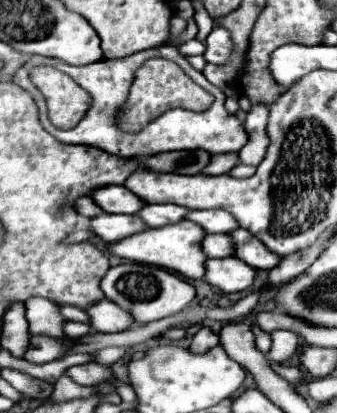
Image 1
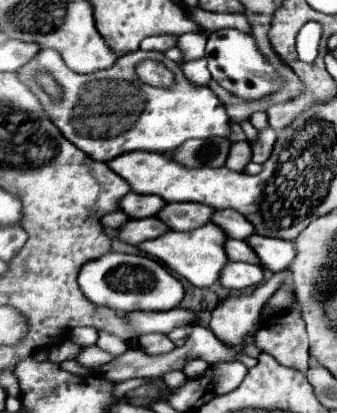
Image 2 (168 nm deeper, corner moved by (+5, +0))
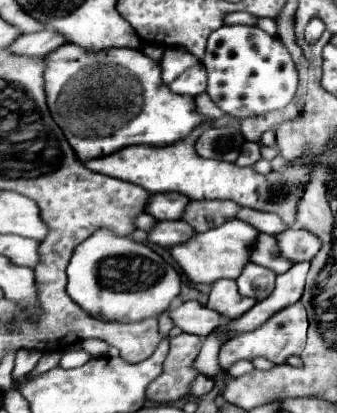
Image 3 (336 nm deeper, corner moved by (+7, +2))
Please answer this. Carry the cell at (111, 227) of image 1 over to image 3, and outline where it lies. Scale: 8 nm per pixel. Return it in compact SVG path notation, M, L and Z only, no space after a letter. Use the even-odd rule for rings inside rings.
M177 220L177 222L157 222L157 226L153 226L151 232L147 232L147 242L159 244L163 248L169 248L173 244L189 240L193 234L195 234L195 230L187 222L183 222L183 220Z

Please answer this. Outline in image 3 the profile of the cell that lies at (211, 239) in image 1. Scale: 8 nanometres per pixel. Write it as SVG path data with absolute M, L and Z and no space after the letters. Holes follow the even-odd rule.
M259 234L257 242L251 246L251 262L267 266L277 274L283 274L293 266L291 262L287 262L277 254L277 242L273 240L273 236L265 236L265 234Z

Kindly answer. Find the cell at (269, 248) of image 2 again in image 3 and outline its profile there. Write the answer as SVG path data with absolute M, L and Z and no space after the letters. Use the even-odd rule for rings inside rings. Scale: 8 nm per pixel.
M289 228L283 230L281 234L275 234L275 240L277 240L279 254L293 264L309 262L321 248L319 240L313 234L297 228Z

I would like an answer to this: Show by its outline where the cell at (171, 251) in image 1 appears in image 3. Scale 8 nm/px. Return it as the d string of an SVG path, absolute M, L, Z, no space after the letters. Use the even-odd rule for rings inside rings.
M229 220L215 230L195 234L189 238L189 242L183 242L181 246L171 246L169 254L177 262L177 266L183 270L183 274L193 284L213 284L223 278L237 278L243 270L243 266L249 262L249 248L257 238L257 230L241 220Z

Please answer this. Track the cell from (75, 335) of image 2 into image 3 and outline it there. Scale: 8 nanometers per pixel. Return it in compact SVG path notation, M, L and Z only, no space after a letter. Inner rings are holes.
M85 340L83 342L83 350L87 350L89 354L93 354L95 358L101 358L107 352L107 344L99 342L99 340Z

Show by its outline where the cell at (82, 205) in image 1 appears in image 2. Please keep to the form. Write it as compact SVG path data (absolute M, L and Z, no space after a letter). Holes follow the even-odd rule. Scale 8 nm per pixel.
M117 210L117 212L111 212L111 214L103 216L103 224L109 226L109 228L121 228L129 220L131 220L131 216L127 216L123 210Z

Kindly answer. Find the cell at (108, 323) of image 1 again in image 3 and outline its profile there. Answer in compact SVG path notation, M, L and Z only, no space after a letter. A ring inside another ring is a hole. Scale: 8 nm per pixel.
M183 302L181 306L167 310L167 312L175 326L179 326L183 332L189 332L195 336L211 334L223 322L221 314L201 306L199 302Z

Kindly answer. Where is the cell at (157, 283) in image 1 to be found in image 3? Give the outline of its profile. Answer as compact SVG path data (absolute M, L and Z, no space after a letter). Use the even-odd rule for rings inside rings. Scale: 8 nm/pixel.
M97 230L81 246L77 246L67 268L67 276L69 276L67 294L87 314L93 314L95 318L119 320L119 322L137 322L149 316L163 314L173 302L173 298L179 296L179 288L181 288L179 272L169 262L165 262L159 254L155 254L147 244L139 244L133 242L131 238L115 236L111 230Z

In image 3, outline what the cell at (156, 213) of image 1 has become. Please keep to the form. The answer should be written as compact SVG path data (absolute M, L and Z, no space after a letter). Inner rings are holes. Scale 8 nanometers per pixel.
M191 200L181 220L189 222L197 232L207 232L235 218L237 210L239 206L231 200Z

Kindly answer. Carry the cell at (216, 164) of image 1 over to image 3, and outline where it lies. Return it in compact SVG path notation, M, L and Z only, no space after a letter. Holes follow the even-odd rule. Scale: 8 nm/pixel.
M243 142L241 154L237 158L237 166L253 166L261 158L259 154L259 142Z

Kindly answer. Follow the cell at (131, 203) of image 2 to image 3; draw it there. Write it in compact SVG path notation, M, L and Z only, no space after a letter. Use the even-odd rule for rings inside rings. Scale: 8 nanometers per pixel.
M177 192L169 194L151 194L149 202L145 204L145 214L163 214L163 216L153 216L157 220L179 220L189 198Z

